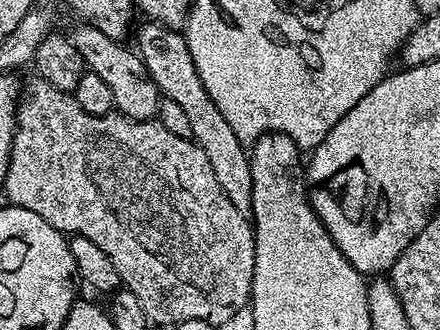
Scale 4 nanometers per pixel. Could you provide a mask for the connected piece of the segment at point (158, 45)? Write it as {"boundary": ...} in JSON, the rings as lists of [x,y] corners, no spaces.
{"boundary":[[[146,21],[141,31],[138,29],[135,49],[140,54],[147,68],[149,78],[156,84],[161,98],[170,98],[183,108],[188,122],[191,123],[192,141],[211,160],[211,169],[215,171],[215,180],[219,180],[219,188],[227,195],[227,200],[235,204],[243,212],[253,209],[251,200],[251,164],[246,143],[235,136],[231,124],[223,117],[223,112],[215,108],[215,100],[207,96],[207,88],[203,88],[203,80],[199,80],[199,72],[195,68],[195,60],[191,60],[191,48],[187,48],[187,40],[181,30],[172,30],[157,22]]]}

